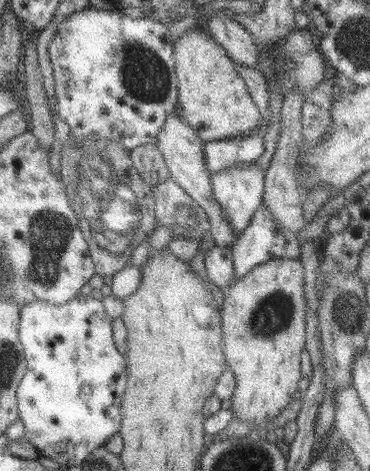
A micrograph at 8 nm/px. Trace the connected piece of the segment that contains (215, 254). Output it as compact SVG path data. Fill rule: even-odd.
M215 245L204 257L208 277L218 287L226 290L236 280L233 249Z

